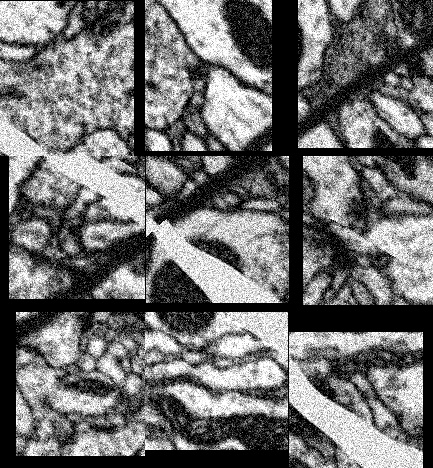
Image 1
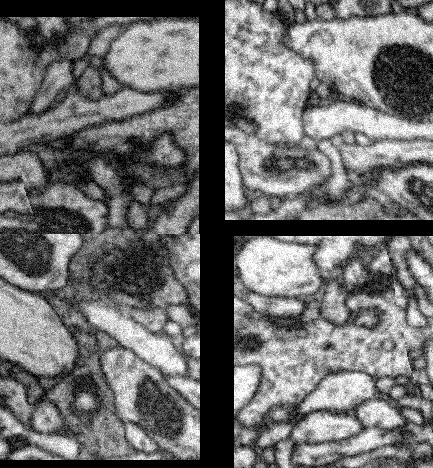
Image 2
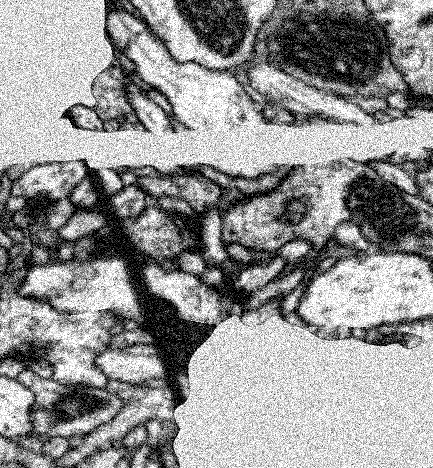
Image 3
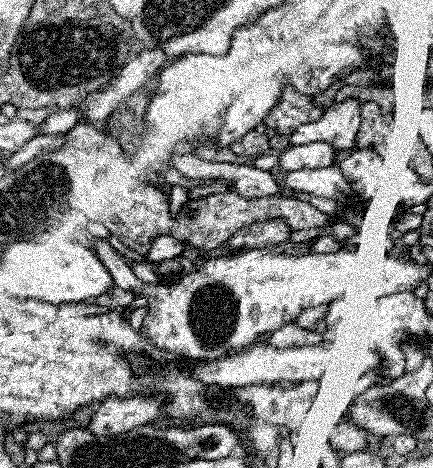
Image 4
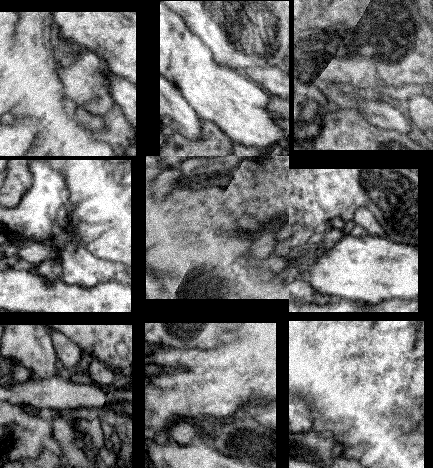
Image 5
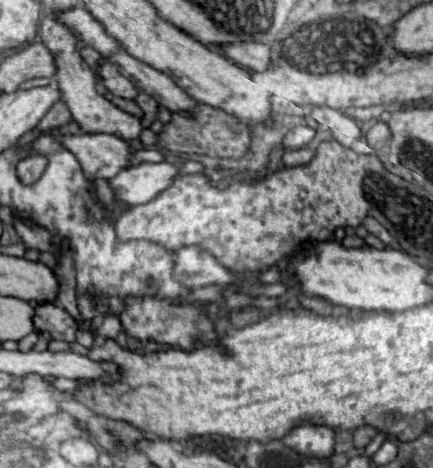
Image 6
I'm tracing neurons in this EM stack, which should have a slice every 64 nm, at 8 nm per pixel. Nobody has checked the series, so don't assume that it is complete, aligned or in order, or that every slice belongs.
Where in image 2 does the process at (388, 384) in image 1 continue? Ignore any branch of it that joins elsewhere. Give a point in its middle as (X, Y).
(165, 154)

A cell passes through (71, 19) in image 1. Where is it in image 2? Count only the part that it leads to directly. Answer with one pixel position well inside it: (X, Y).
(334, 304)

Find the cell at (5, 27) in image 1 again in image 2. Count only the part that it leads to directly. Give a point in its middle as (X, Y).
(269, 268)

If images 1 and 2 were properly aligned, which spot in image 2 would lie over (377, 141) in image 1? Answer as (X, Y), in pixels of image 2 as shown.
(147, 392)

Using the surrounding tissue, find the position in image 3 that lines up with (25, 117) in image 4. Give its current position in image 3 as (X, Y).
(379, 111)

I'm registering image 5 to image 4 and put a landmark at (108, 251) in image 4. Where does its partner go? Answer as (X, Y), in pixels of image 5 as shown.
(323, 244)

